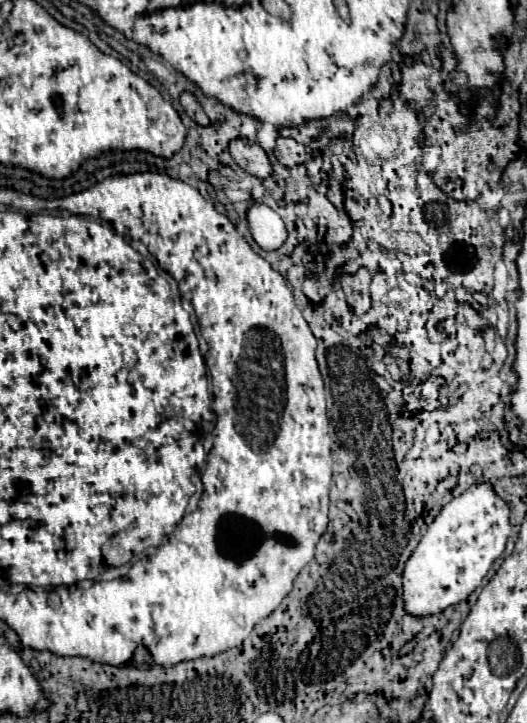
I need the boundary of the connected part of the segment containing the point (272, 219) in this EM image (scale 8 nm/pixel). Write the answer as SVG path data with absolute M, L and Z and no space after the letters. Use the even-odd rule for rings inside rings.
M252 203L247 212L247 221L253 240L267 252L281 248L287 240L287 230L281 216L267 204Z

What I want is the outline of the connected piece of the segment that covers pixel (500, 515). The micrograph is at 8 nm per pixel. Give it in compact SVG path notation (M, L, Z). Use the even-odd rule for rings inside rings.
M479 482L473 484L467 492L453 498L441 514L433 520L427 534L421 538L419 546L411 554L411 558L405 564L403 572L403 598L409 614L437 614L439 610L445 610L447 606L459 604L465 600L483 580L483 576L489 572L491 564L497 560L497 556L503 554L507 538L511 536L511 512L509 504L493 490L491 482Z

